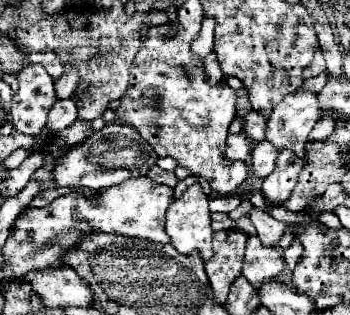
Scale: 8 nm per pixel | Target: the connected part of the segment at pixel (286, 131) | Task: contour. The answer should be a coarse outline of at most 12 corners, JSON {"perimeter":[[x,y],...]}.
{"perimeter":[[297,90],[273,108],[265,140],[305,156],[319,120],[315,92]]}

